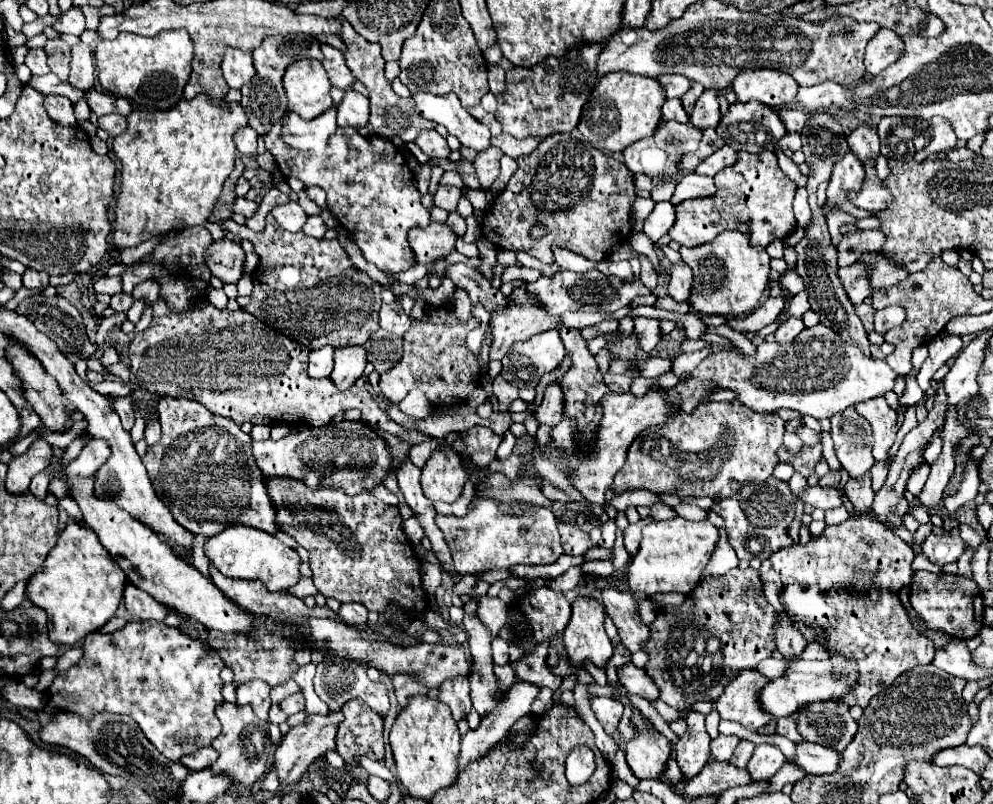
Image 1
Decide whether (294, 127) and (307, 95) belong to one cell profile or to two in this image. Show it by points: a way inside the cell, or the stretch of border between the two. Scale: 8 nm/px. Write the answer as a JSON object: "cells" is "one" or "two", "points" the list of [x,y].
{"cells":"two","points":[[288,111],[295,112],[295,114],[298,114],[303,120],[309,121],[318,118],[321,114],[323,114],[323,112],[330,110],[334,105]]}

